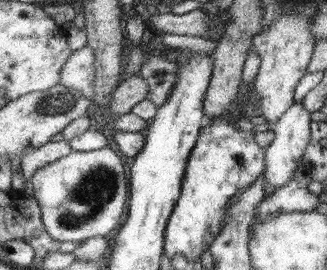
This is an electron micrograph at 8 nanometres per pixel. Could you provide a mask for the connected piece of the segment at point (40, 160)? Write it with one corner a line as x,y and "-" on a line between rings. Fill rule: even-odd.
66,140
51,141
24,155
21,161
23,177
25,180
24,184
26,185
24,193
32,195
32,183
30,183
30,180
32,180
34,171
48,165
48,163
66,157
71,150
70,144

